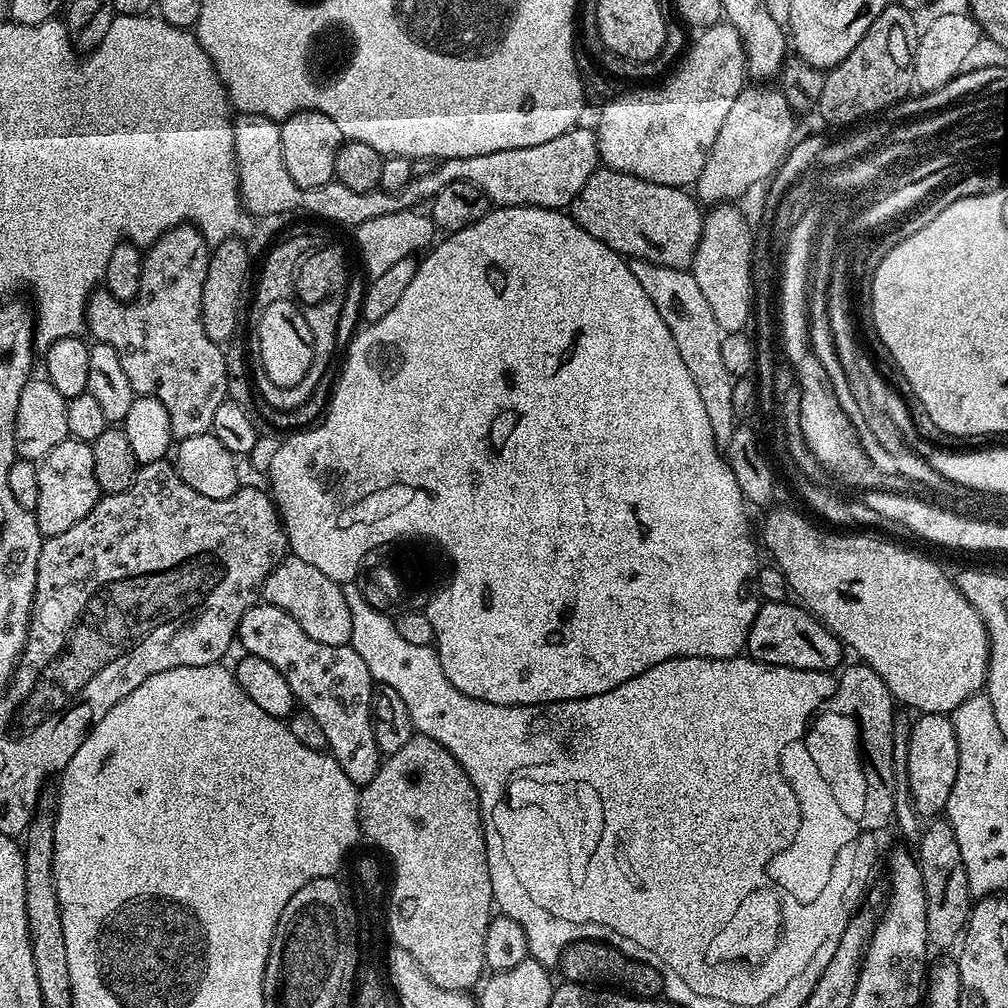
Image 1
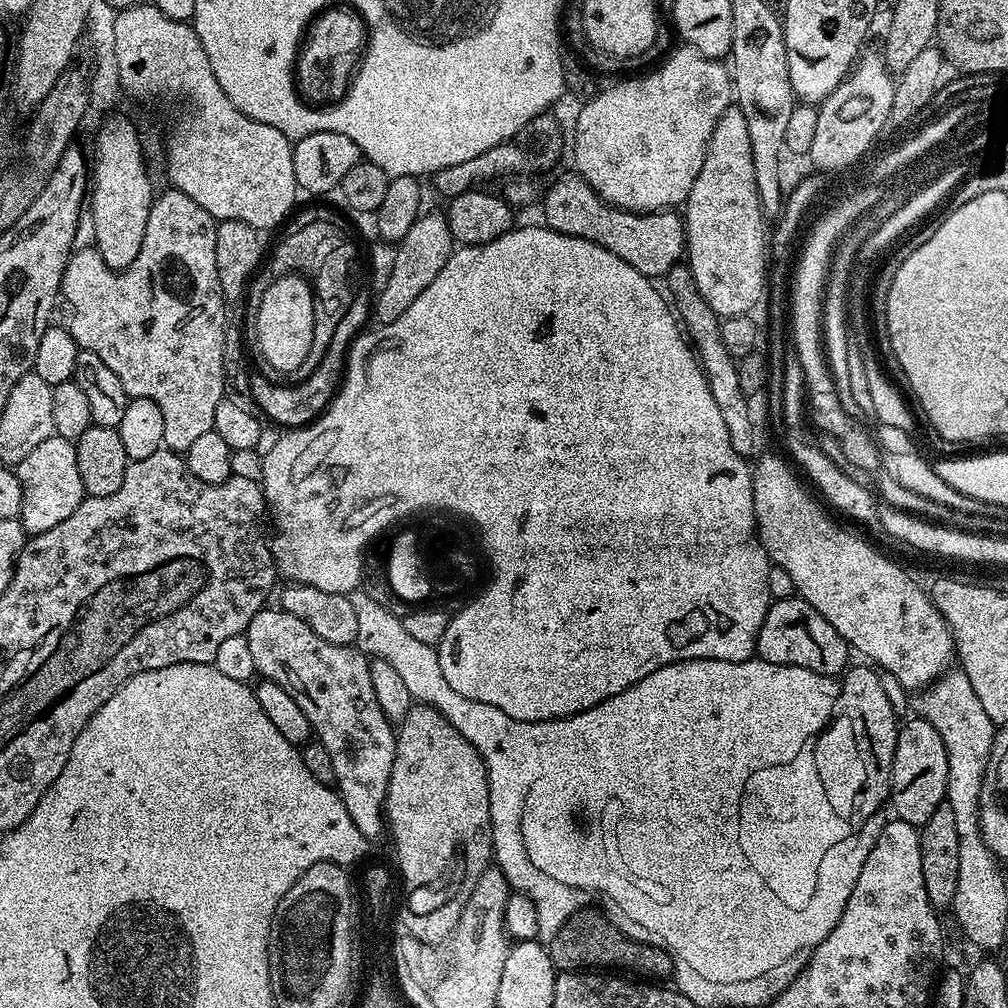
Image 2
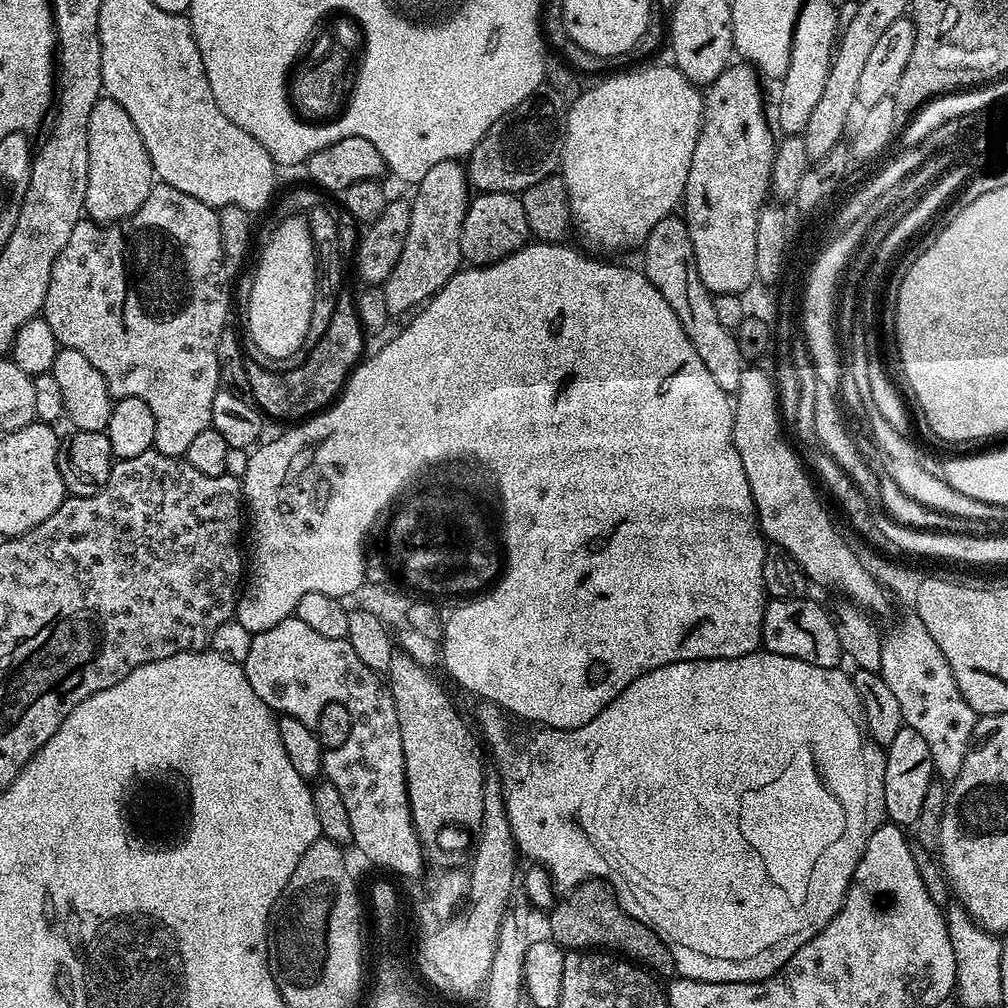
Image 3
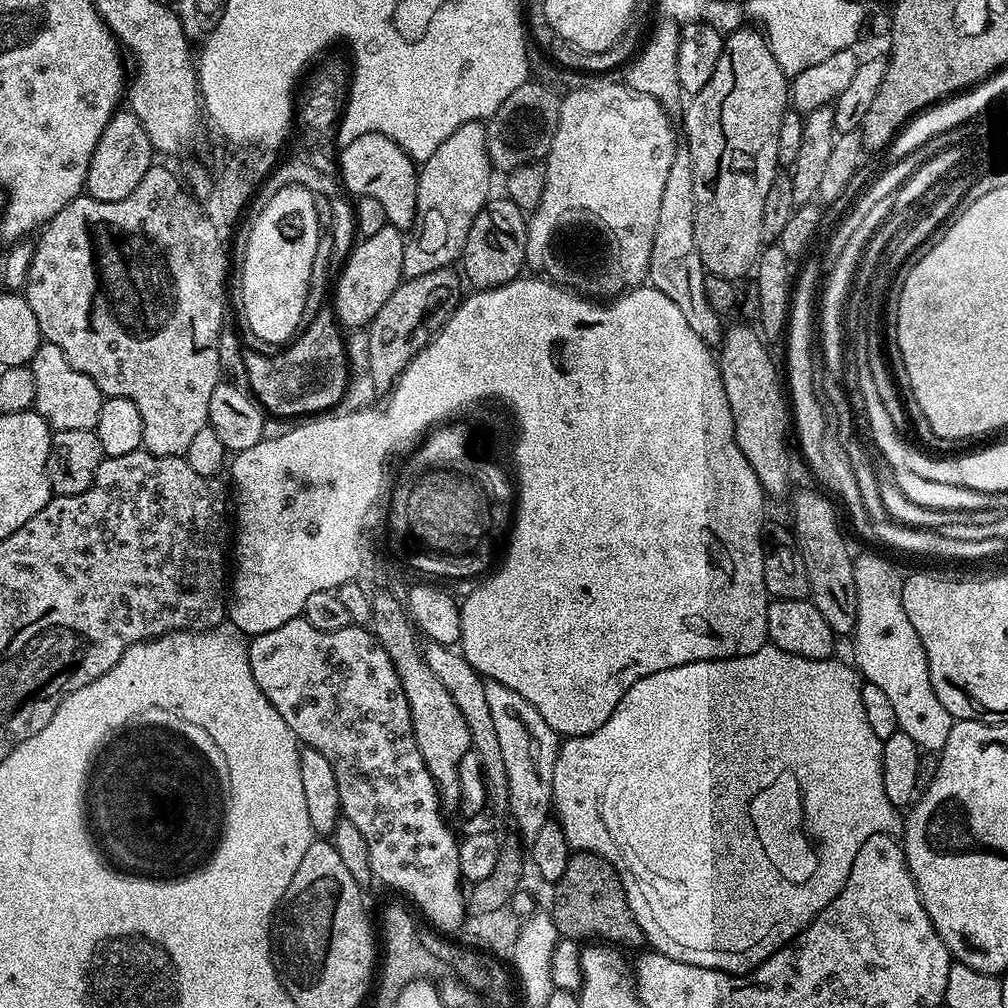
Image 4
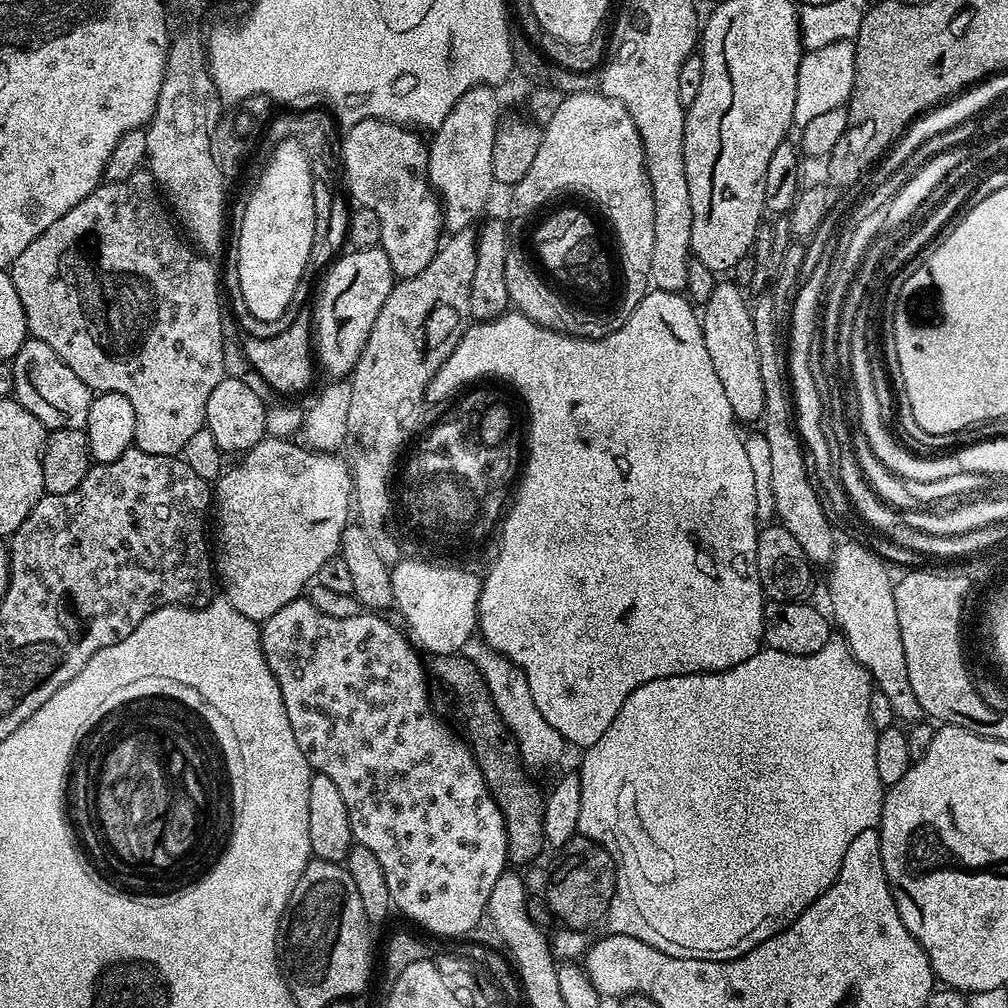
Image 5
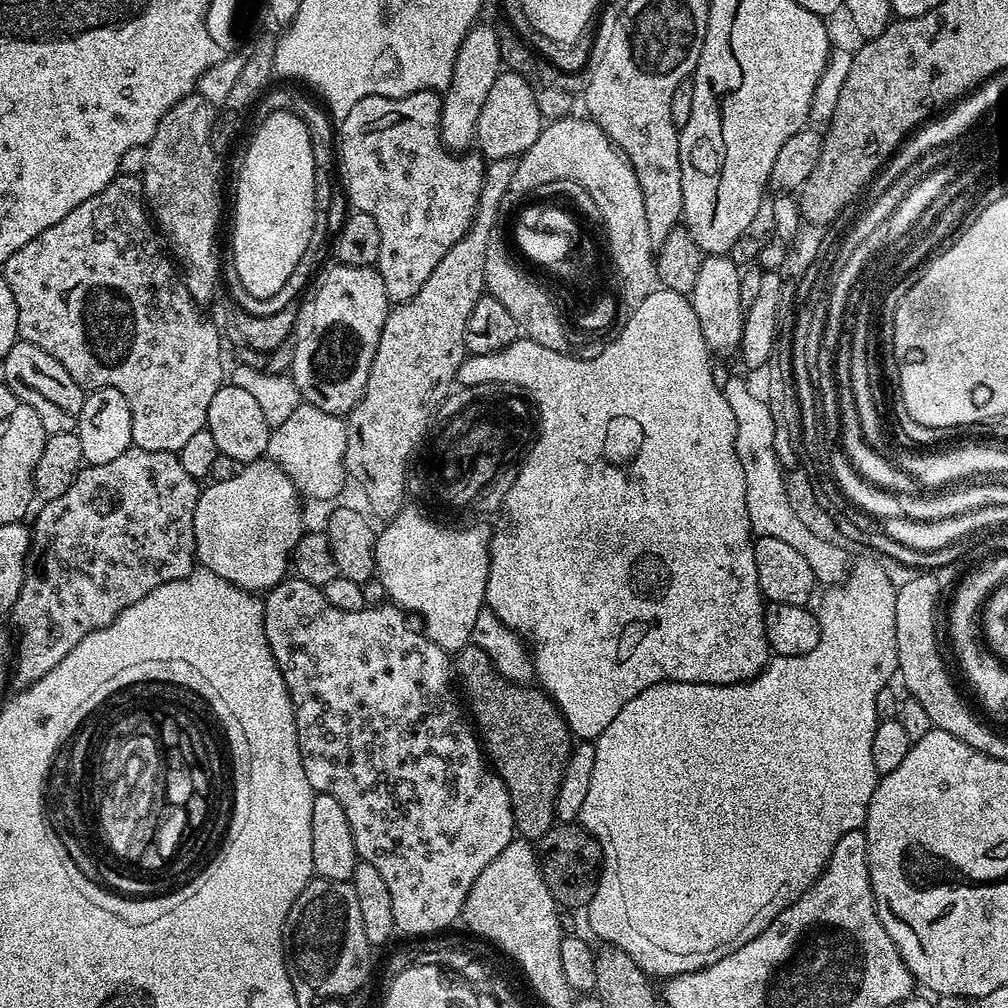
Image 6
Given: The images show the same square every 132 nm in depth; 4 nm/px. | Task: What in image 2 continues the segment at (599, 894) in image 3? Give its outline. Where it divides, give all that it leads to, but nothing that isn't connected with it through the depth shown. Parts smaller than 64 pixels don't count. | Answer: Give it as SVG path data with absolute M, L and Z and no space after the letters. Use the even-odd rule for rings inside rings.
M581 910L575 912L558 930L558 934L546 947L552 965L560 972L579 972L581 970L620 970L633 968L635 975L652 982L668 982L673 979L675 968L670 954L649 944L638 944L626 934L622 934L608 920L603 911Z

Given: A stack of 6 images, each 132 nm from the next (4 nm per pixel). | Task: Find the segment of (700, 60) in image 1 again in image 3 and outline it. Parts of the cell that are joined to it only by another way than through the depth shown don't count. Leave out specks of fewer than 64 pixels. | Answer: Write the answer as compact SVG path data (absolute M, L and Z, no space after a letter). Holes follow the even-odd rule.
M671 63L656 64L653 68L636 68L633 72L620 70L615 74L605 75L593 88L585 87L580 95L567 105L564 121L564 149L560 155L558 175L563 178L568 195L568 205L572 211L572 224L588 244L601 248L604 252L624 252L627 248L639 249L645 238L662 222L662 218L673 215L684 198L686 178L690 174L690 158L694 158L694 146L698 142L700 127L704 121L704 97L697 85L690 83Z

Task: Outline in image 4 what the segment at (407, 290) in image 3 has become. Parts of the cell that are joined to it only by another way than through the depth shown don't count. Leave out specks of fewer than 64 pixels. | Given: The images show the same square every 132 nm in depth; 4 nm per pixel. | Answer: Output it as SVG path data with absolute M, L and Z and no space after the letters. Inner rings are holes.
M471 120L458 126L458 130L454 130L454 134L450 134L450 138L446 138L442 146L438 146L438 150L434 150L434 154L430 154L430 158L419 165L414 225L416 248L405 247L402 254L402 270L407 279L413 280L434 270L452 268L455 260L457 263L463 257L466 234L470 234L470 226L474 226L474 218L478 218L478 214L493 195L492 176L494 177L494 169L486 150L486 127L479 120Z

